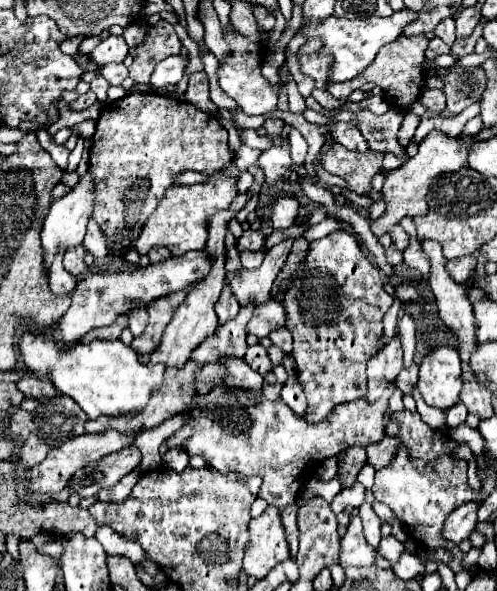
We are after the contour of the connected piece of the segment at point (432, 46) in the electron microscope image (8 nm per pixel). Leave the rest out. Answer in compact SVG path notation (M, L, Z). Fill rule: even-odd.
M434 37L432 40L430 40L429 45L425 52L425 57L428 60L434 59L434 54L438 54L438 51L440 54L449 54L453 58L457 59L458 57L451 51L451 48L445 44L439 37Z

